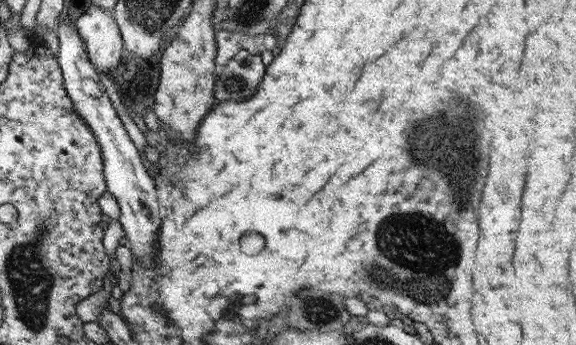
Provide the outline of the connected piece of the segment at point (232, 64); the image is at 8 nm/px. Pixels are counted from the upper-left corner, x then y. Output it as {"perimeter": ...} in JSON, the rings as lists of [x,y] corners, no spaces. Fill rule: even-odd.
{"perimeter":[[[248,50],[240,51],[221,69],[216,85],[216,98],[222,101],[248,101],[263,83],[266,70],[260,54],[252,55]]]}

